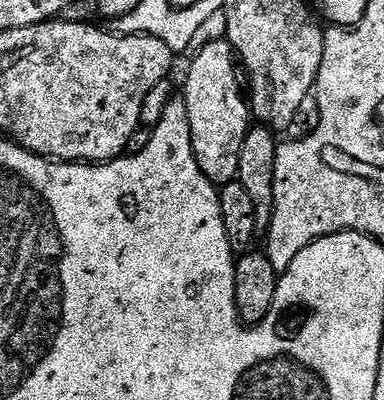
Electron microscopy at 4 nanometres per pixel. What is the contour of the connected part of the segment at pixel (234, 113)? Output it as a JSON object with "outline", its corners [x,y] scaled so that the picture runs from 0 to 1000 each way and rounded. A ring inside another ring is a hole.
{"outline":[[[581,98],[542,108],[542,118],[513,125],[503,140],[505,155],[484,183],[479,225],[500,328],[500,378],[529,438],[560,468],[576,468],[617,445],[625,368],[635,368],[635,338],[656,318],[656,275],[633,225],[630,233],[620,225],[625,173],[596,103]]]}

